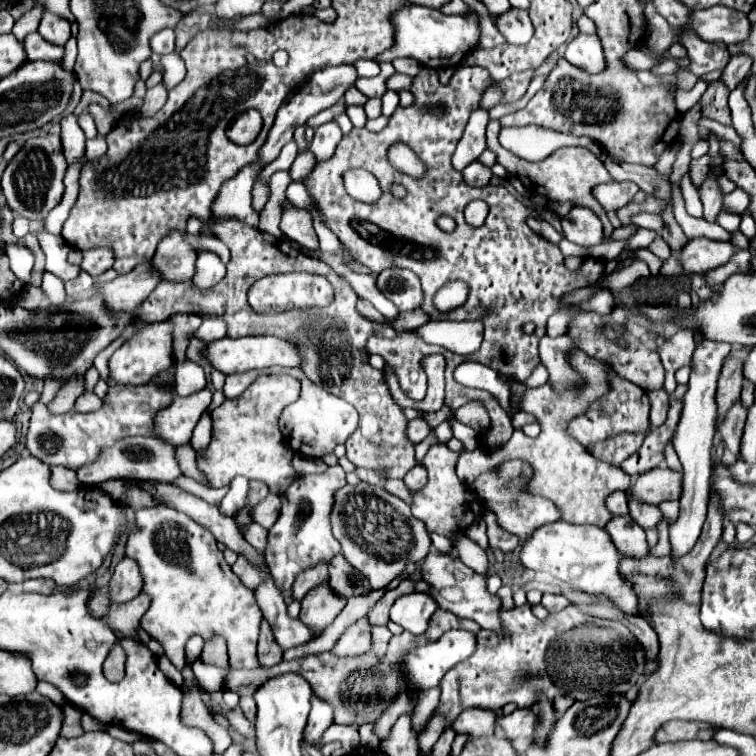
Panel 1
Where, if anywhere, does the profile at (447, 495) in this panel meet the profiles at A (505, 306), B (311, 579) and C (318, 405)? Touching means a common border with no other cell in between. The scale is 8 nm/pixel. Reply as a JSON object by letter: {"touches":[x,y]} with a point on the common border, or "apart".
{"A":"apart","B":"apart","C":"apart"}

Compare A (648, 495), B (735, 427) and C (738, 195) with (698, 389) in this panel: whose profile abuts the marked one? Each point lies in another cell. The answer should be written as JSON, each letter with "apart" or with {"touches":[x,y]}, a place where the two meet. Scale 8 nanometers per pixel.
{"A":{"touches":[682,486]},"B":{"touches":[717,429]},"C":"apart"}

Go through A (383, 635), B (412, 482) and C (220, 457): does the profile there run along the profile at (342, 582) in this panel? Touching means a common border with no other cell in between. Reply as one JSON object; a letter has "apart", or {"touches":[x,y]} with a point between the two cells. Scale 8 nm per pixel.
{"A":"apart","B":"apart","C":"apart"}

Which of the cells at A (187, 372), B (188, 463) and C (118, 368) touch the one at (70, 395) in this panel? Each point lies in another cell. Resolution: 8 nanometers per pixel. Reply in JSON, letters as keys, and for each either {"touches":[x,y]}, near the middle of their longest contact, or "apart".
{"A":"apart","B":"apart","C":"apart"}

